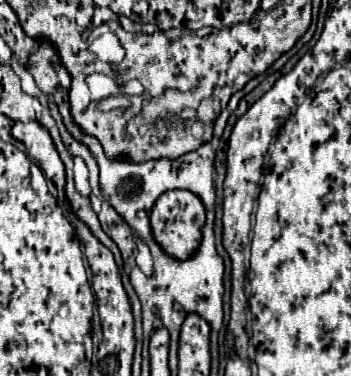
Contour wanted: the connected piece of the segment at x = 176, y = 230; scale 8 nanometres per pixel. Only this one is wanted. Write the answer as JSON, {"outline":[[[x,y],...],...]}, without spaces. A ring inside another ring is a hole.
{"outline":[[[171,189],[159,195],[151,213],[149,213],[151,233],[155,243],[175,261],[187,261],[193,257],[201,245],[201,229],[205,225],[205,207],[201,199],[191,191]]]}

